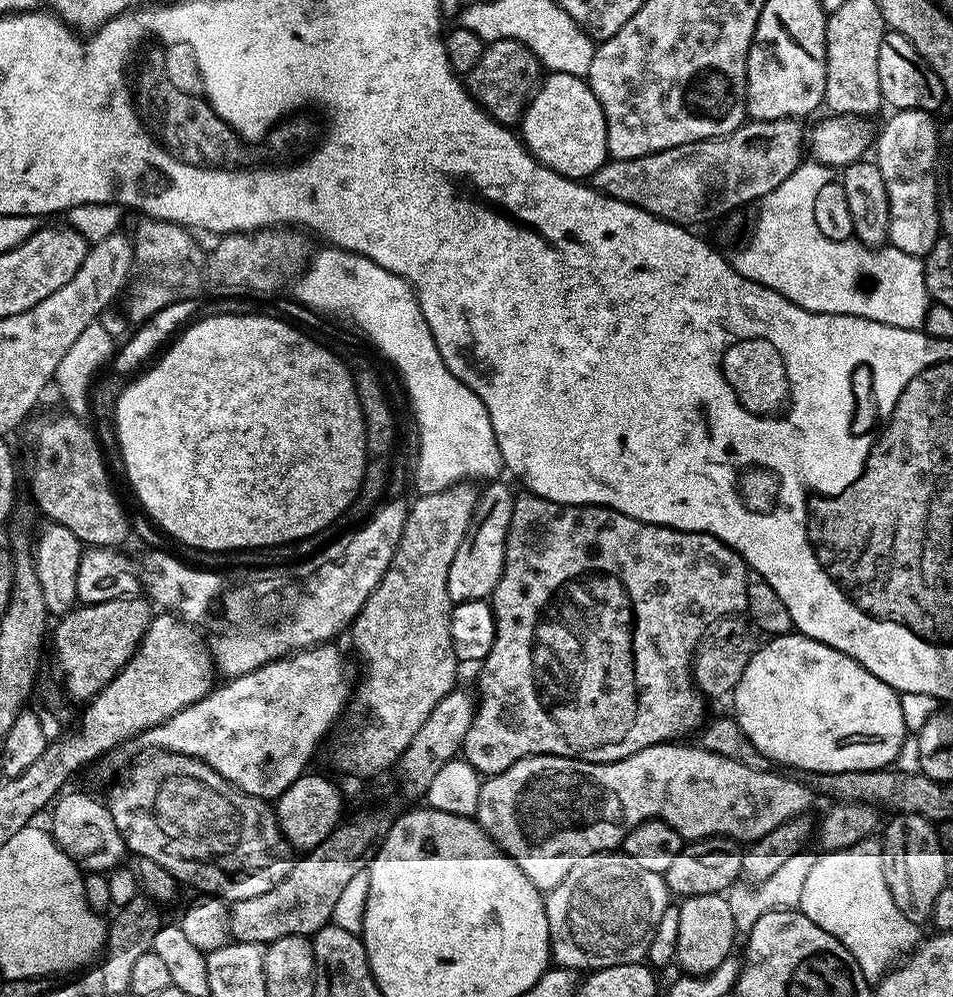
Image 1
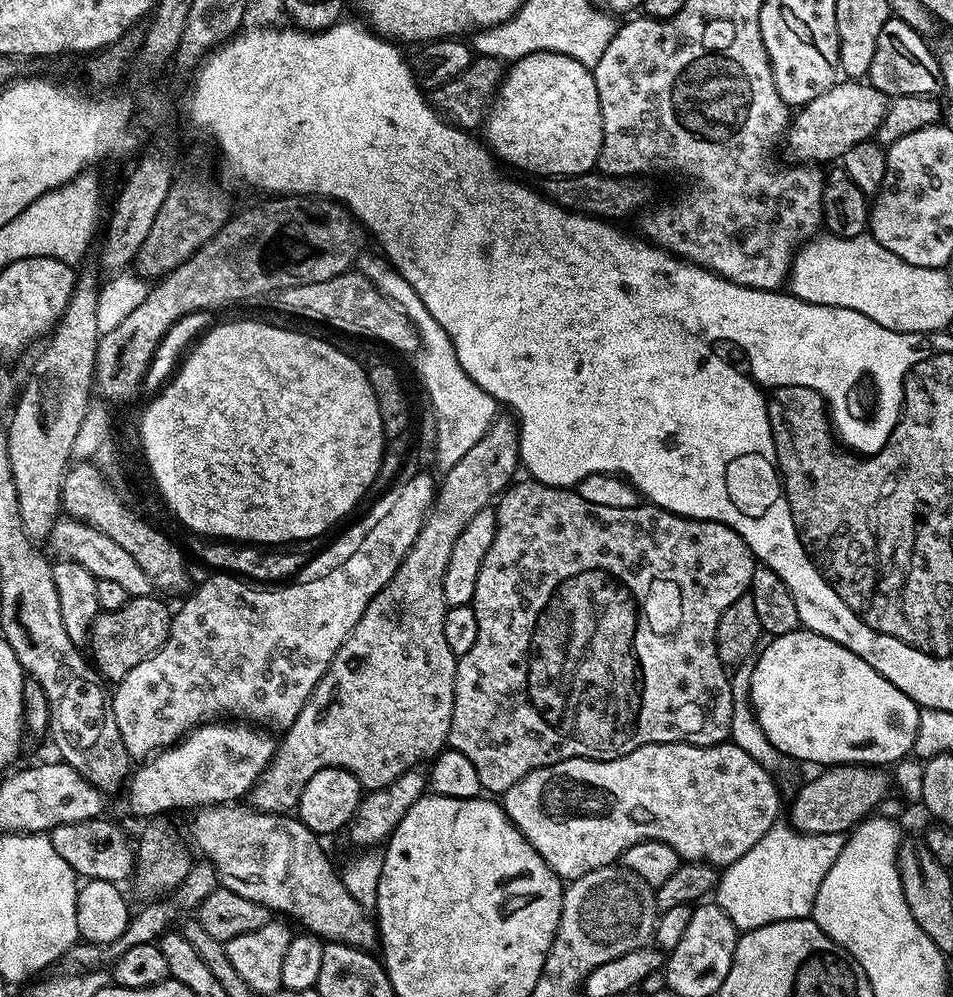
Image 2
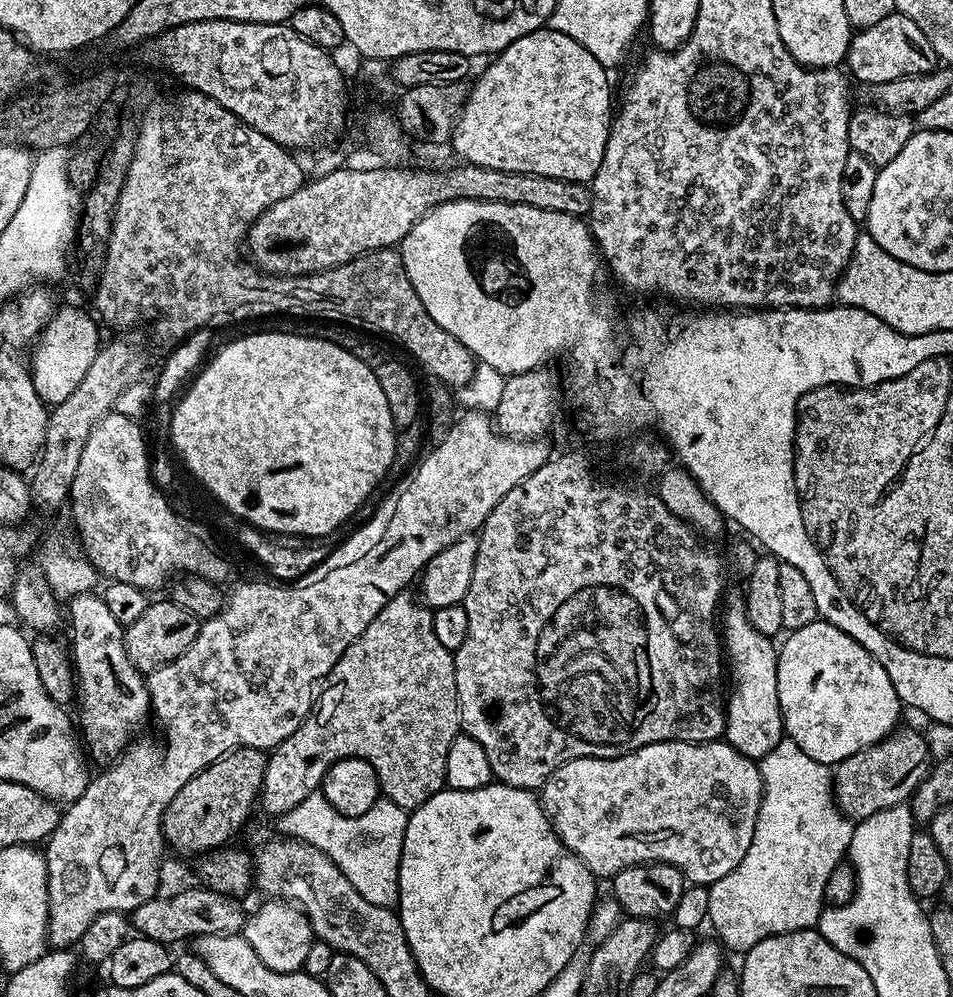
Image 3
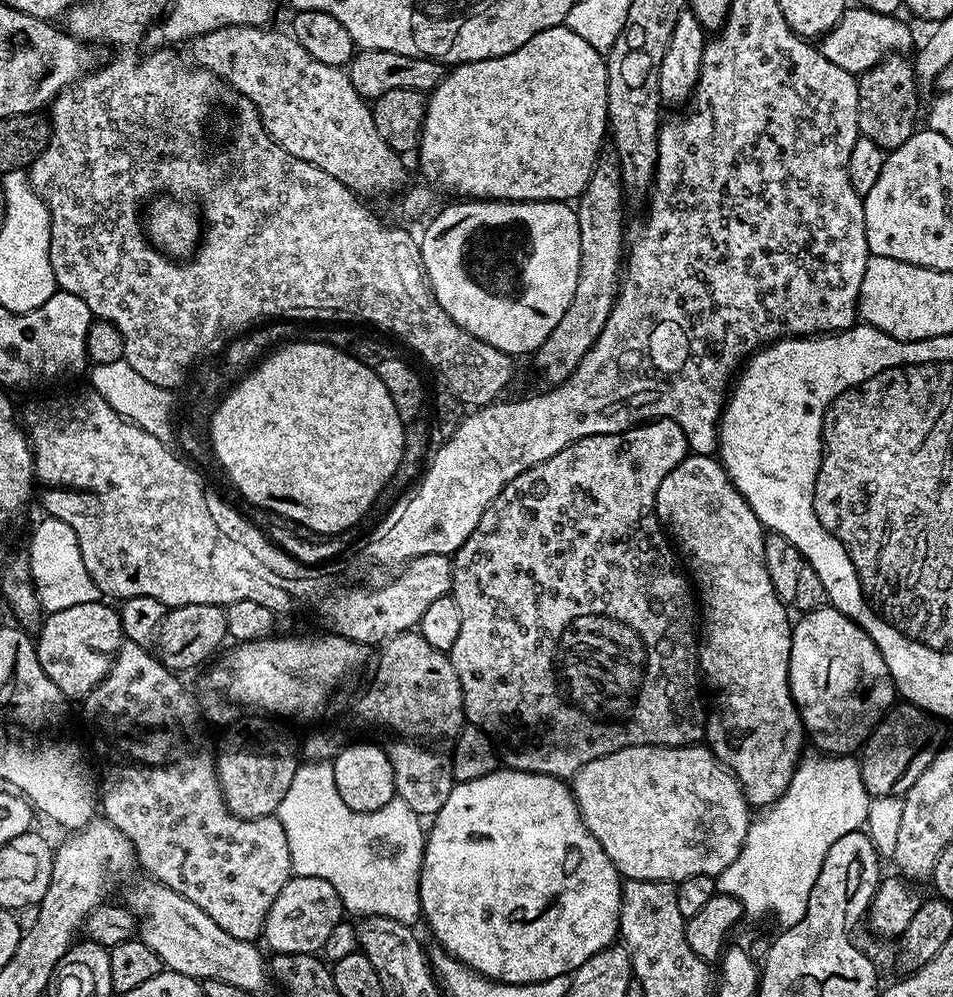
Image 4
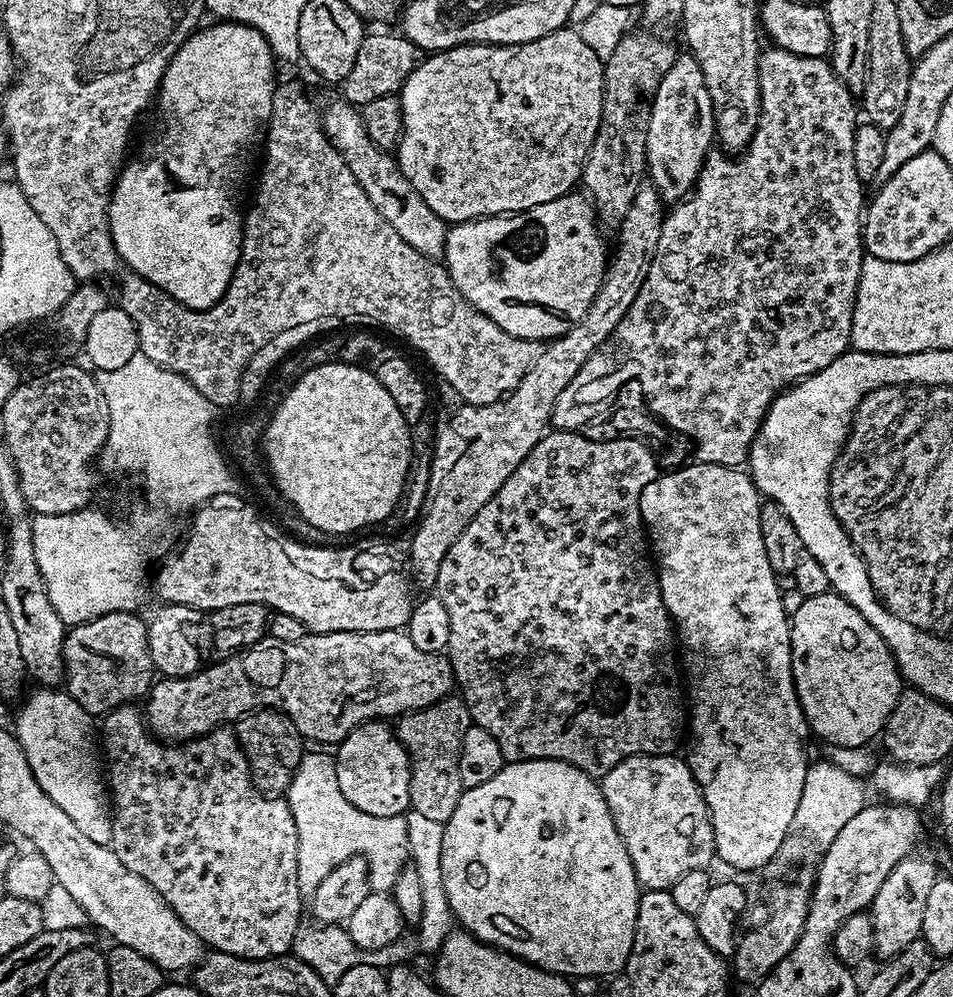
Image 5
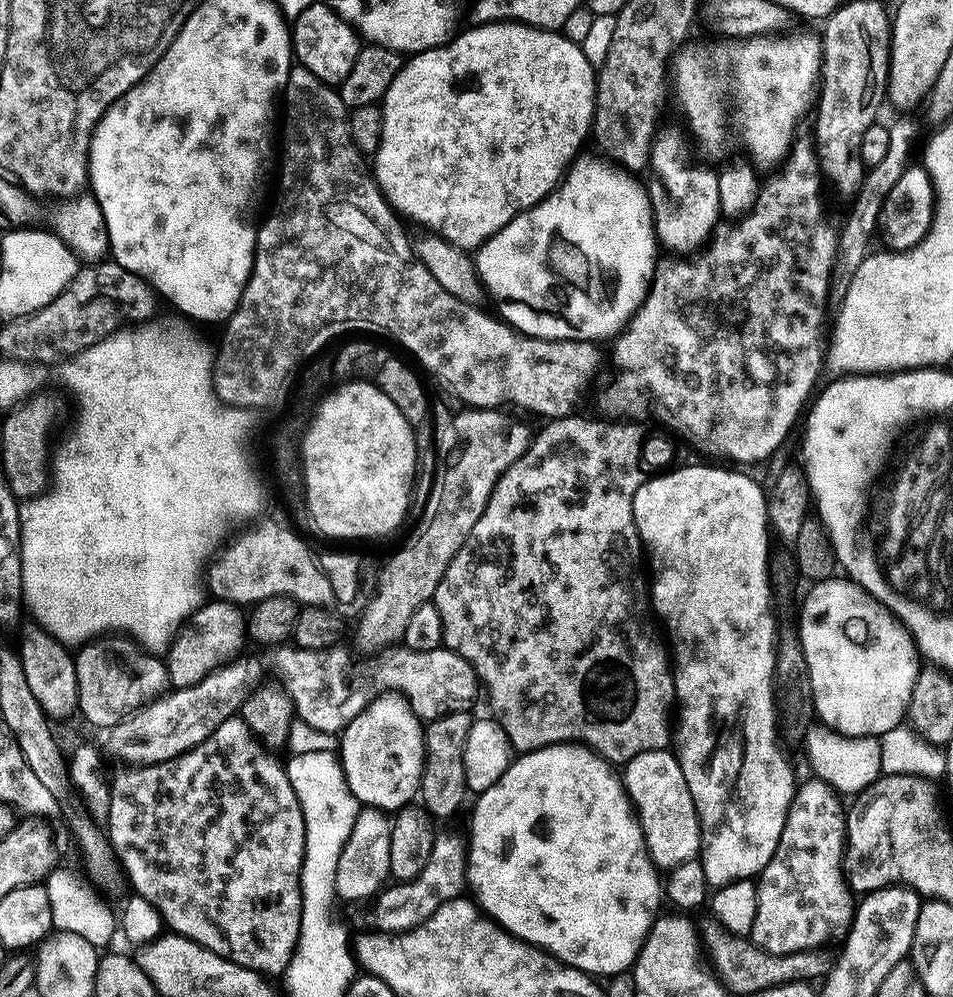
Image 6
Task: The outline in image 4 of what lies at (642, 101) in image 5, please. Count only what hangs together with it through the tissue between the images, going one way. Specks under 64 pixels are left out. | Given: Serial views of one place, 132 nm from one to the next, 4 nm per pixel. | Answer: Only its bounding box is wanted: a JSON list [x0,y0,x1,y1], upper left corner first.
[534,151,626,386]

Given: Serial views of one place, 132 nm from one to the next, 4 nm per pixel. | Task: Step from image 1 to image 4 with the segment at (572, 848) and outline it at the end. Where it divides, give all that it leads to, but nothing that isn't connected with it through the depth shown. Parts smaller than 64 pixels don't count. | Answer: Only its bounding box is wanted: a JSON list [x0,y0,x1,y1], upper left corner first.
[570,743,750,882]

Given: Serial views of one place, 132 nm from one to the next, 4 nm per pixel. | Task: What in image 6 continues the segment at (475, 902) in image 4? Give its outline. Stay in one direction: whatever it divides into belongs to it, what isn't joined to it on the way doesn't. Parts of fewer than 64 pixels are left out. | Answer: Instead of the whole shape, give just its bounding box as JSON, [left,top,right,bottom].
[467,742,662,978]

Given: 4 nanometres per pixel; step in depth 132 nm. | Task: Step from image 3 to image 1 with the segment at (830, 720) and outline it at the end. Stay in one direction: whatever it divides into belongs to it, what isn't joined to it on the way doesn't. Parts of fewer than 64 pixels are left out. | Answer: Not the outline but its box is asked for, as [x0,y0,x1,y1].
[730,634,906,774]

